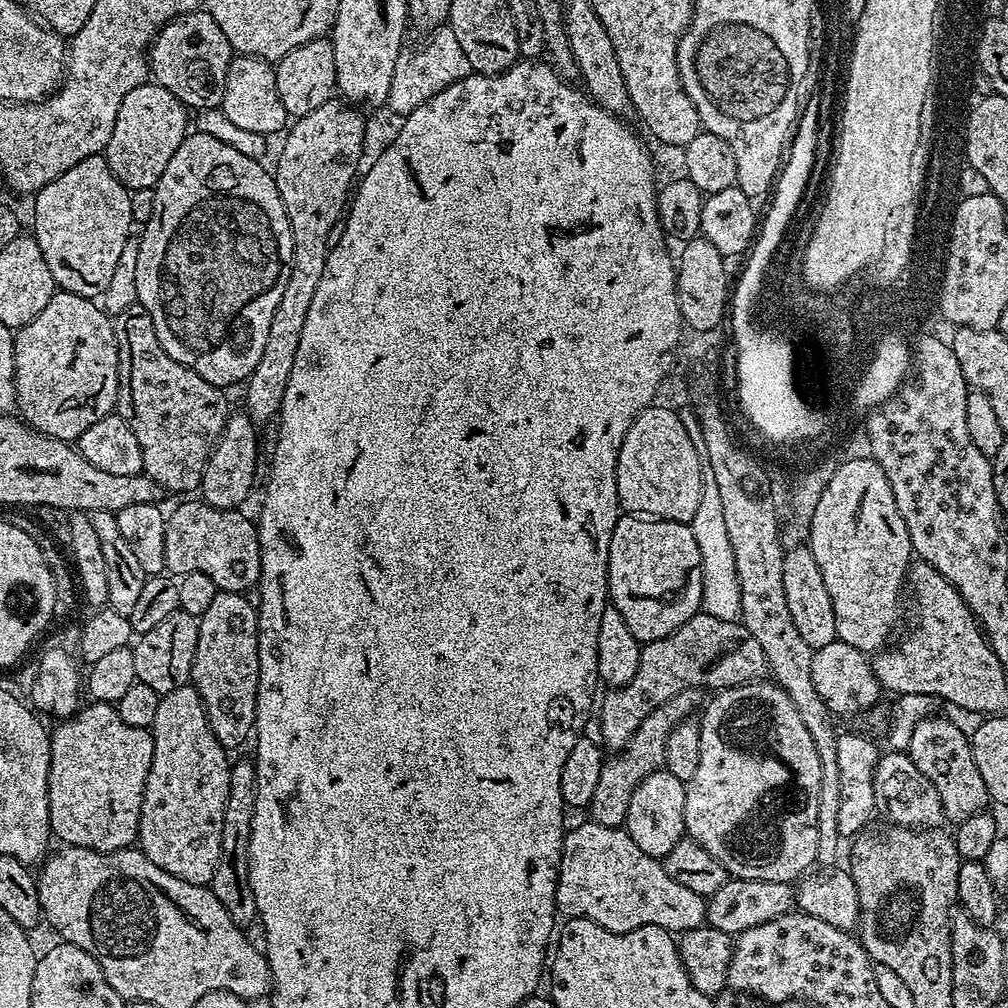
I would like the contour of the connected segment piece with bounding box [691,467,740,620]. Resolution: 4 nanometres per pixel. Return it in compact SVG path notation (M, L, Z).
M705 467L702 474L702 502L698 502L698 514L691 523L694 539L702 554L702 611L714 618L734 620L740 615L740 587L734 566L734 550L730 546L730 534L726 534L726 518L722 518L722 502L718 498L718 482L714 482L714 470Z

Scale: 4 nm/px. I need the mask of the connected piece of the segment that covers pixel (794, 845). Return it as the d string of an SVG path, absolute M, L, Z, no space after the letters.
M753 682L740 684L737 688L726 688L715 693L712 701L702 708L704 717L699 717L702 750L698 758L698 771L694 778L686 784L686 806L684 807L684 830L687 839L698 842L706 854L714 854L714 858L724 868L729 877L738 880L777 880L783 884L799 881L809 871L808 867L816 864L818 854L818 785L822 778L822 765L818 762L818 753L814 750L814 742L810 733L798 718L798 710L794 710L794 702L781 690L775 682Z

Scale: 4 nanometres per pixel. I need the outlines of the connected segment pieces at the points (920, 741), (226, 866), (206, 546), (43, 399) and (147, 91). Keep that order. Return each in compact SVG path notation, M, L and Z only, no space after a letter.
M933 714L918 722L918 726L914 726L914 734L910 737L907 754L914 766L918 766L918 770L922 770L922 774L930 778L934 790L938 790L938 798L942 798L945 821L959 822L989 807L986 782L982 782L978 766L974 766L969 733L963 732L954 721L943 720L940 714Z
M251 759L235 761L230 774L230 790L226 798L226 810L222 818L222 850L218 858L218 866L214 870L211 882L213 894L222 902L226 914L230 914L230 922L245 930L257 923L254 890L250 890L248 877L248 847L250 846L250 830L254 818L254 794L256 793L256 765Z
M200 498L185 500L188 500L185 504L180 504L173 512L168 512L164 521L166 526L165 569L177 577L191 572L206 574L206 578L210 578L210 582L214 582L214 586L222 592L251 593L251 588L253 591L260 583L260 533L257 525L253 521L251 524L243 516L243 511L215 508L205 504Z
M57 290L42 314L15 333L14 382L23 423L53 440L74 442L94 422L113 415L120 367L116 330L108 313L95 299Z
M145 82L134 86L134 90L122 98L118 118L114 118L114 134L110 134L110 142L102 155L125 188L155 188L158 178L162 178L162 170L166 170L174 150L182 146L189 131L189 109L162 85Z

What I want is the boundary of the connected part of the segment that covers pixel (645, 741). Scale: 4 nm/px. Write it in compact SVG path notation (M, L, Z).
M687 688L674 694L674 698L670 698L670 702L662 702L662 706L650 710L650 714L646 714L646 718L642 718L642 726L638 726L638 730L634 730L634 734L625 748L619 749L605 759L602 775L598 777L598 787L594 789L594 798L588 803L586 809L587 815L592 815L589 816L591 823L611 828L624 828L627 825L628 807L634 790L652 772L658 772L664 768L666 742L672 731L689 719L696 707L696 711L701 707L700 696L702 696L702 692L699 688Z

